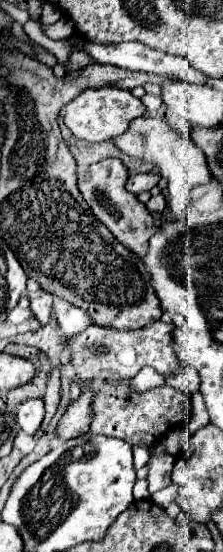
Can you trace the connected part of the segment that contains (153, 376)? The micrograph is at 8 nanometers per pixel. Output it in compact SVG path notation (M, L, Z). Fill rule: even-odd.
M149 366L141 368L139 374L131 380L131 386L135 386L135 390L149 390L149 388L155 388L155 386L161 386L161 384L165 384L165 378Z

